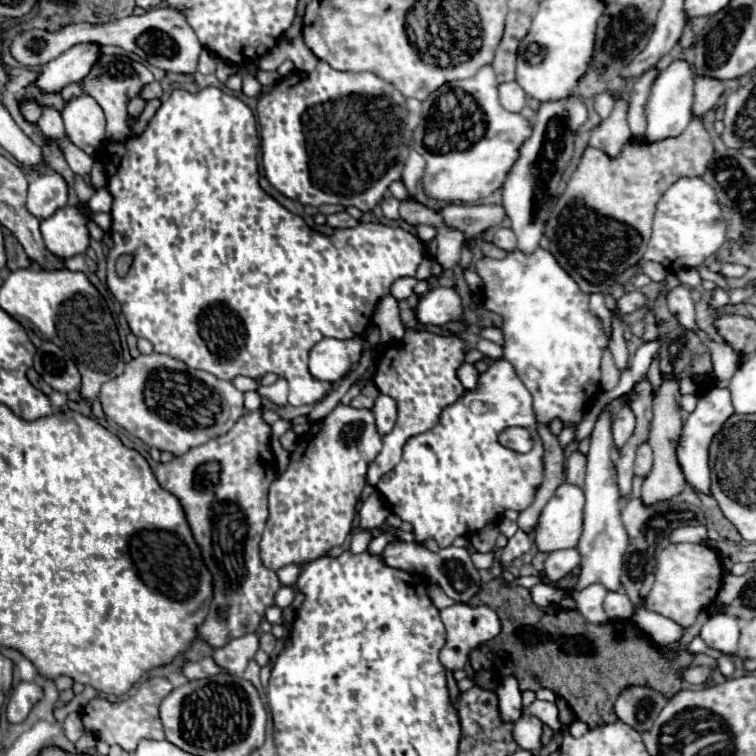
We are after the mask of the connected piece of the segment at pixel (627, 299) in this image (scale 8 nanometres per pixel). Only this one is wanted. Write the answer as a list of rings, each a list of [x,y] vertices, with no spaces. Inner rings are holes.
[[[632,290],[632,292],[626,292],[618,302],[616,302],[616,310],[618,314],[630,314],[630,312],[636,312],[640,308],[646,306],[646,296],[638,290]]]

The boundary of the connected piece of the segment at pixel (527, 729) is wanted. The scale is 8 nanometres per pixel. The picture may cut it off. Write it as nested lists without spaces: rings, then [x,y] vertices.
[[[522,716],[518,722],[514,722],[512,736],[516,744],[524,750],[536,752],[540,750],[540,736],[542,736],[542,722],[534,716]]]

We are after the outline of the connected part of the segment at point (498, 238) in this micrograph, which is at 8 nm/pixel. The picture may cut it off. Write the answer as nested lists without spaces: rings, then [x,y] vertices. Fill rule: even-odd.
[[[498,228],[498,232],[494,234],[492,244],[496,244],[498,248],[510,252],[510,250],[516,248],[516,236],[514,236],[514,232],[510,228]]]

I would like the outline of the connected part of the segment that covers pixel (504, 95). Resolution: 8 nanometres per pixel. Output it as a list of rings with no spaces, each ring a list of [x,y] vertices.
[[[516,82],[500,84],[500,104],[510,112],[520,112],[526,106],[526,94]]]

